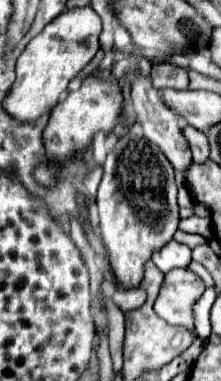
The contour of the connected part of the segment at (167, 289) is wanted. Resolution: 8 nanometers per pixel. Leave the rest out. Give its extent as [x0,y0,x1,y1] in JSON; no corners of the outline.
[154,268,204,336]

